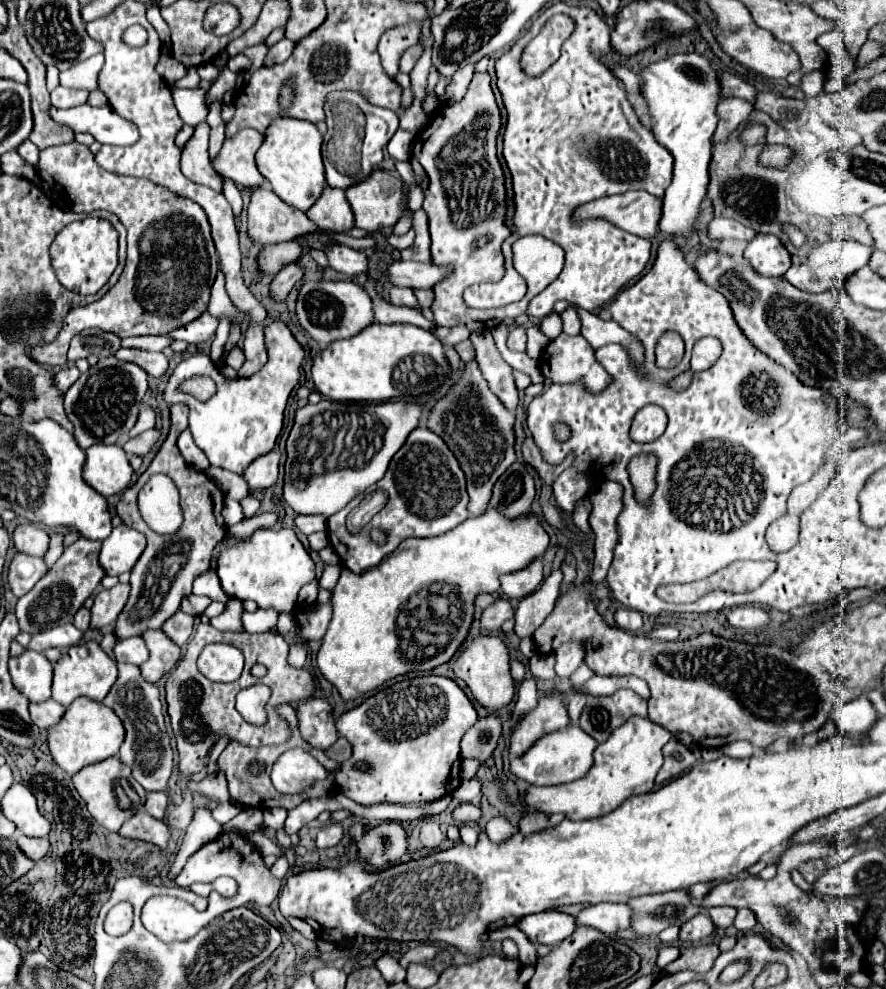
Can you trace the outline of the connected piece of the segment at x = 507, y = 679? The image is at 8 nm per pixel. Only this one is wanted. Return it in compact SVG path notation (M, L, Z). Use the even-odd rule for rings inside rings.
M480 636L476 638L468 650L464 650L458 660L454 662L454 674L464 680L472 692L472 696L478 700L480 706L486 710L498 710L512 702L516 694L516 684L510 676L510 658L504 642L496 636Z

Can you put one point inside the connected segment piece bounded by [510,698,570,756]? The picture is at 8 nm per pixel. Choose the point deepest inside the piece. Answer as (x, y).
(551, 714)

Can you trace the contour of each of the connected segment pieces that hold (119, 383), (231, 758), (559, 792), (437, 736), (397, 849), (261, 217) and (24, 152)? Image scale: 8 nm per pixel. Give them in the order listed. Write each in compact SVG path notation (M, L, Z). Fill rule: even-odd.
M114 356L102 358L96 366L80 376L80 380L66 392L64 410L74 424L74 438L82 450L92 444L116 444L134 426L140 402L148 390L148 374L132 364L120 362Z
M284 704L284 706L280 706L278 710L280 710L280 714L292 724L292 738L290 738L286 744L282 744L282 746L250 748L250 746L242 746L242 744L238 744L238 742L230 742L230 744L226 746L226 750L224 750L224 752L220 754L220 758L218 758L218 762L220 762L220 770L226 772L228 788L230 788L232 800L238 802L238 804L242 804L242 806L254 806L254 808L258 808L258 806L260 806L260 808L282 806L282 808L290 810L292 806L298 806L302 800L308 800L308 798L322 798L322 796L332 794L332 790L334 790L334 778L332 778L332 772L336 772L336 762L330 760L324 752L312 748L312 746L300 736L300 730L298 730L298 718L296 718L296 708L294 708L294 706ZM294 746L300 746L300 748L312 752L318 760L322 760L322 762L324 762L324 768L328 768L330 776L328 776L324 782L318 782L318 786L312 788L312 790L308 790L306 794L284 796L284 794L280 794L280 792L272 786L272 782L270 782L270 770L272 770L272 764L276 762L276 758L278 758L282 752L286 752L286 750L290 750L290 748L294 748Z
M634 716L632 720L626 720L616 734L612 734L604 744L596 748L596 756L594 756L596 766L592 766L592 772L588 772L588 776L564 786L562 784L546 786L546 788L532 786L528 790L526 802L536 810L548 814L562 812L570 820L588 820L588 818L604 816L616 810L628 796L644 794L652 790L654 778L662 766L662 746L670 738L672 734L668 730L660 728L650 720Z
M422 676L412 680L402 680L366 698L360 706L344 712L338 718L340 736L348 738L354 748L352 758L336 774L336 786L348 798L362 806L372 804L424 804L450 794L460 784L460 738L476 724L478 716L468 696L460 686L444 676ZM366 760L370 764L368 772L354 768L354 762Z
M380 824L374 830L366 830L364 826L352 826L352 838L358 844L362 858L372 864L376 870L390 866L402 858L406 852L406 832L400 824Z
M254 190L248 206L248 238L252 242L280 244L320 230L302 210L288 206L272 190Z
M24 140L20 146L18 146L18 154L28 162L28 164L32 164L32 166L36 166L36 162L38 162L38 148L36 148L36 144L32 144L30 140Z

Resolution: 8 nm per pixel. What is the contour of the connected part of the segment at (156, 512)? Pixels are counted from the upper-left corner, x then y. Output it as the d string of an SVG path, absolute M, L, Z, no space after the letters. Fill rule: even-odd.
M164 474L153 475L138 495L142 518L154 532L170 534L178 531L182 522L180 496L175 484Z

